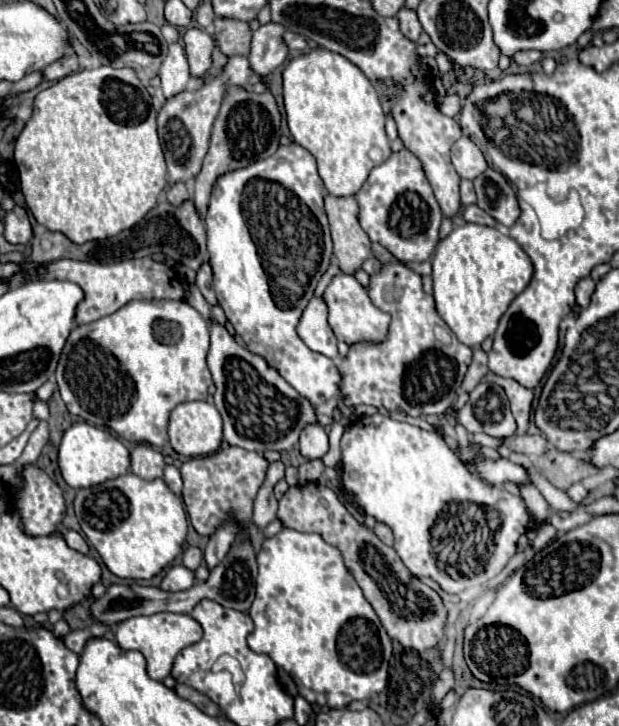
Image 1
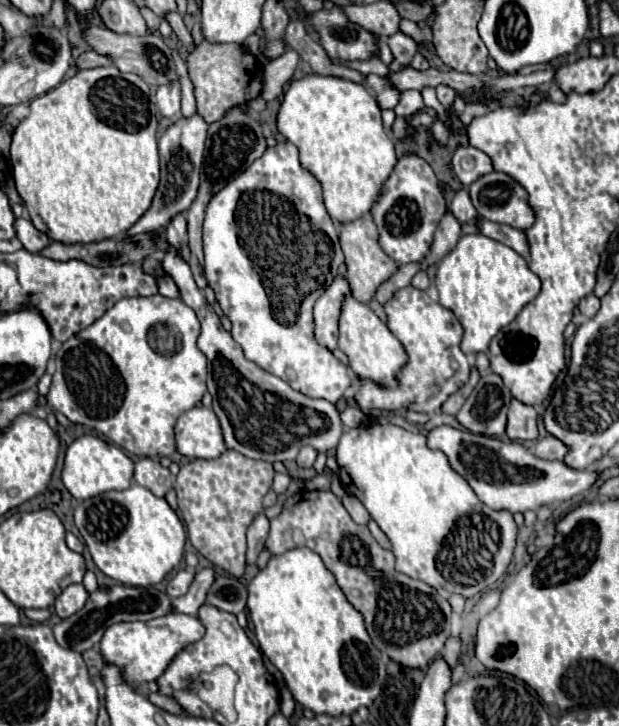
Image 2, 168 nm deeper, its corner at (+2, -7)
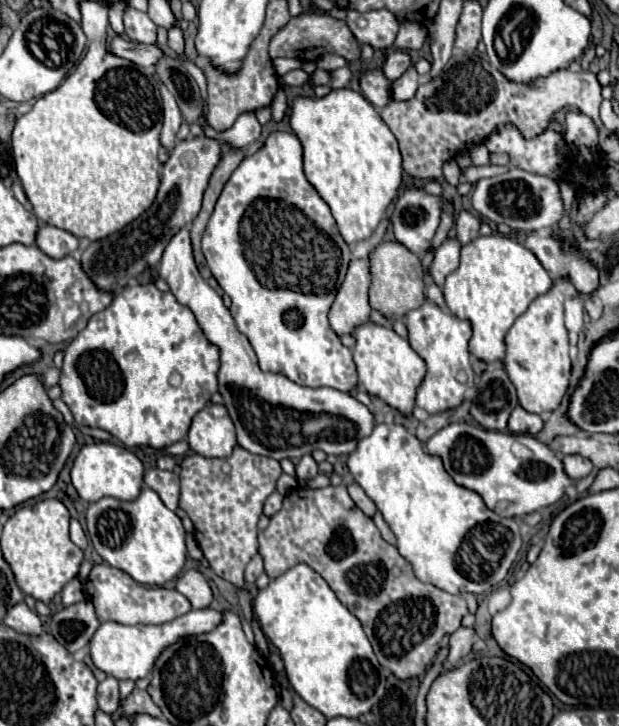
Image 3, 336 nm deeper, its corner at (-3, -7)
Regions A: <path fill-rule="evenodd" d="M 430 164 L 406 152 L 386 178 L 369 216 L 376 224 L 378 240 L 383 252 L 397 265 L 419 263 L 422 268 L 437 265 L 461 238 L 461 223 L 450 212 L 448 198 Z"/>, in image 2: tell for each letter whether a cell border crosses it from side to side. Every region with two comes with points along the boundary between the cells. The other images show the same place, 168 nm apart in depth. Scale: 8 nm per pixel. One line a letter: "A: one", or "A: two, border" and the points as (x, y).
A: two, border (448, 208), (439, 219), (433, 233), (429, 251), (422, 259), (421, 264)

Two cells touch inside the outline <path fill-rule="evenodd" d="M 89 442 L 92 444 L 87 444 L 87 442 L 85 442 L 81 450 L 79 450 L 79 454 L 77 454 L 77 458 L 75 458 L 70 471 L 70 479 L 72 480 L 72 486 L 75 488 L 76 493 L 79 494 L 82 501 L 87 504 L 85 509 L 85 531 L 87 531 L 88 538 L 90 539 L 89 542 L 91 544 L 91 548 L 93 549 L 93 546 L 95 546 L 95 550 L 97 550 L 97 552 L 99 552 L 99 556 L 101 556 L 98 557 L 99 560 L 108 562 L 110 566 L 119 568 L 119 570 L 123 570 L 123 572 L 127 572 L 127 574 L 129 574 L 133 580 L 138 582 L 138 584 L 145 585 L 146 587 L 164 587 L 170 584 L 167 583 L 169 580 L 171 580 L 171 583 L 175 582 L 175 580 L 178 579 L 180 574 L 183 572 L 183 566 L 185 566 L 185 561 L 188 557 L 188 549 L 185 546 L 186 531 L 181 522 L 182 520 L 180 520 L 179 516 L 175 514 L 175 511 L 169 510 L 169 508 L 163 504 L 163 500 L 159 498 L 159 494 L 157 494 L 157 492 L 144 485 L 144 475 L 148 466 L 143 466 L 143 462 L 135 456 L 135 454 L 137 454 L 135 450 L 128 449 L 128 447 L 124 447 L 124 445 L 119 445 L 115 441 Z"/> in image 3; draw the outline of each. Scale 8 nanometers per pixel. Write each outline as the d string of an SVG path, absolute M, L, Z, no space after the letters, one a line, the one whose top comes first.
M85 442L75 458L70 471L72 486L84 503L93 503L101 498L112 497L118 500L136 500L144 485L144 475L147 465L135 456L137 452L117 442Z
M146 485L136 500L124 501L105 497L88 503L85 509L85 531L90 546L99 552L99 560L127 572L138 584L164 587L175 582L183 572L188 557L185 546L186 531L182 520L169 510L159 494Z

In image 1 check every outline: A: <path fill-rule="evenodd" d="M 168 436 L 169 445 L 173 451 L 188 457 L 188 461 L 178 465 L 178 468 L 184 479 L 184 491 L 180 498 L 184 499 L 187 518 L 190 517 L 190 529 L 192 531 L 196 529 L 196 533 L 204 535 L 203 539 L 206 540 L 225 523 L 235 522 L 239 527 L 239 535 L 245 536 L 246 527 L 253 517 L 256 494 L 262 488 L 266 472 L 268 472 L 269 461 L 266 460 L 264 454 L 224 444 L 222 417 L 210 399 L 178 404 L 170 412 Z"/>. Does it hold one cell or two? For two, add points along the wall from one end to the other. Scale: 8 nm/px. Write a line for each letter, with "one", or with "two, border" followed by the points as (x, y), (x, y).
A: two, border (224, 444), (211, 453), (188, 458)

